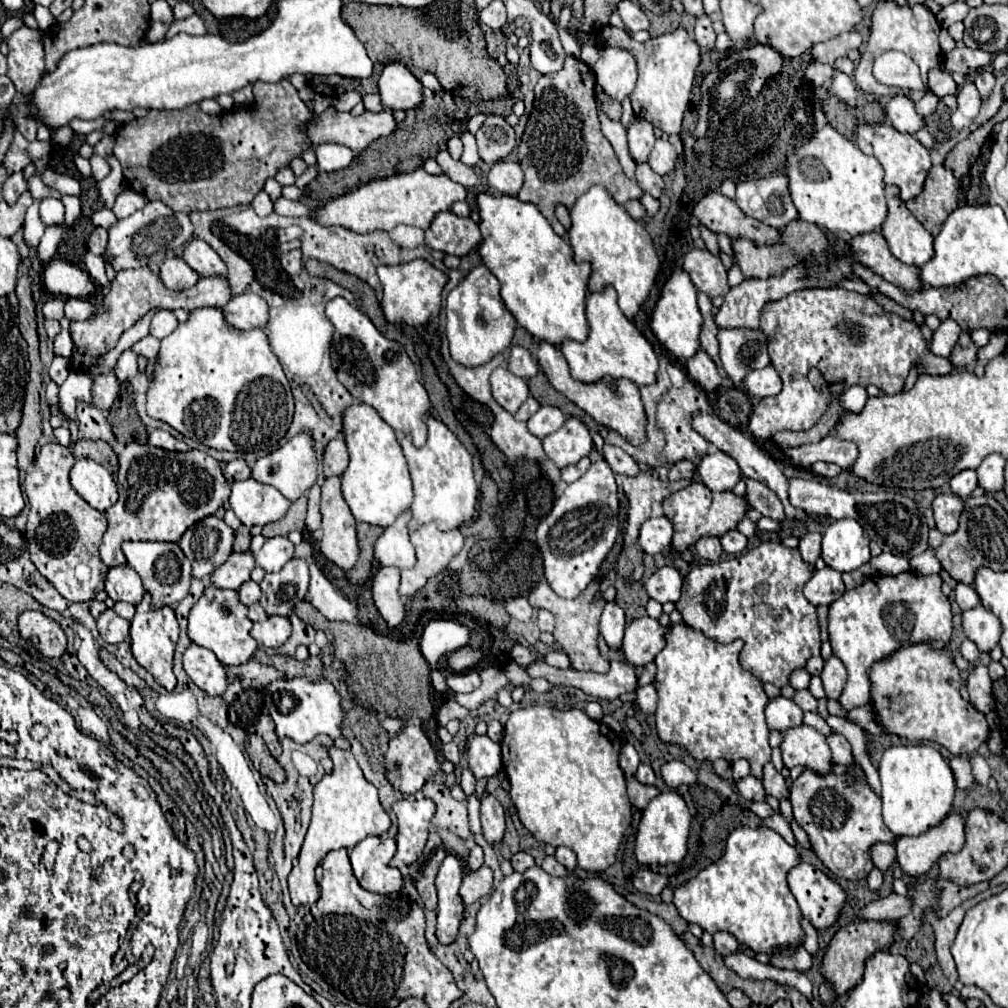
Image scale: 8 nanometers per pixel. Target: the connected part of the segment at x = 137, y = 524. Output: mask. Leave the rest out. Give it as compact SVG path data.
M129 443L119 453L117 487L119 487L119 501L105 511L109 519L109 529L101 543L101 559L107 567L125 565L125 555L121 553L123 541L175 541L177 543L181 535L189 529L189 525L197 523L207 515L213 515L229 499L231 493L231 487L221 471L221 463L211 455L195 449L189 449L185 453L175 453L175 451L165 451L139 443Z

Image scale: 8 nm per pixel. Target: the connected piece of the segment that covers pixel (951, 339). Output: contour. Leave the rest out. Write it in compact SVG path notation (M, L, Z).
M953 319L941 321L941 325L933 331L931 351L939 357L947 357L953 351L953 345L957 343L957 333L961 333L961 331L963 329Z

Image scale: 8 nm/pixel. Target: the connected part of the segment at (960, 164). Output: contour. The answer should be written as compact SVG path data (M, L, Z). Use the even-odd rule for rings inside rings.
M993 120L991 123L988 121L983 127L975 129L967 139L959 141L959 143L949 151L949 155L947 155L947 159L945 159L945 167L951 169L957 179L969 173L973 161L979 157L979 151L981 151L988 140L987 138L993 132L994 125Z

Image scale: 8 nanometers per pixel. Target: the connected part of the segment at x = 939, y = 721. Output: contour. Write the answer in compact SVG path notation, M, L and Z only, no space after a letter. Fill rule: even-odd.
M923 641L923 643L899 647L889 657L873 663L869 703L875 721L883 727L885 733L905 737L909 741L935 741L957 757L977 751L983 743L989 741L991 735L985 715L979 713L969 701L965 701L959 689L961 689L961 675L953 663L953 657L947 653L947 649L935 649L929 641Z

